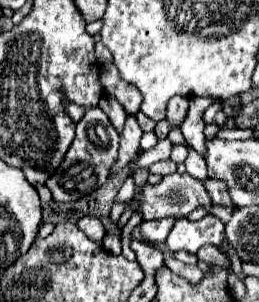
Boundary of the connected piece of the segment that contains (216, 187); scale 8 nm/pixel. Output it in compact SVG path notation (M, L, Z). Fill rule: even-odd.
M207 180L205 182L205 188L209 190L211 198L213 198L213 204L217 206L225 206L225 208L231 208L231 210L237 210L237 206L233 204L229 192L227 192L227 186L219 180Z

